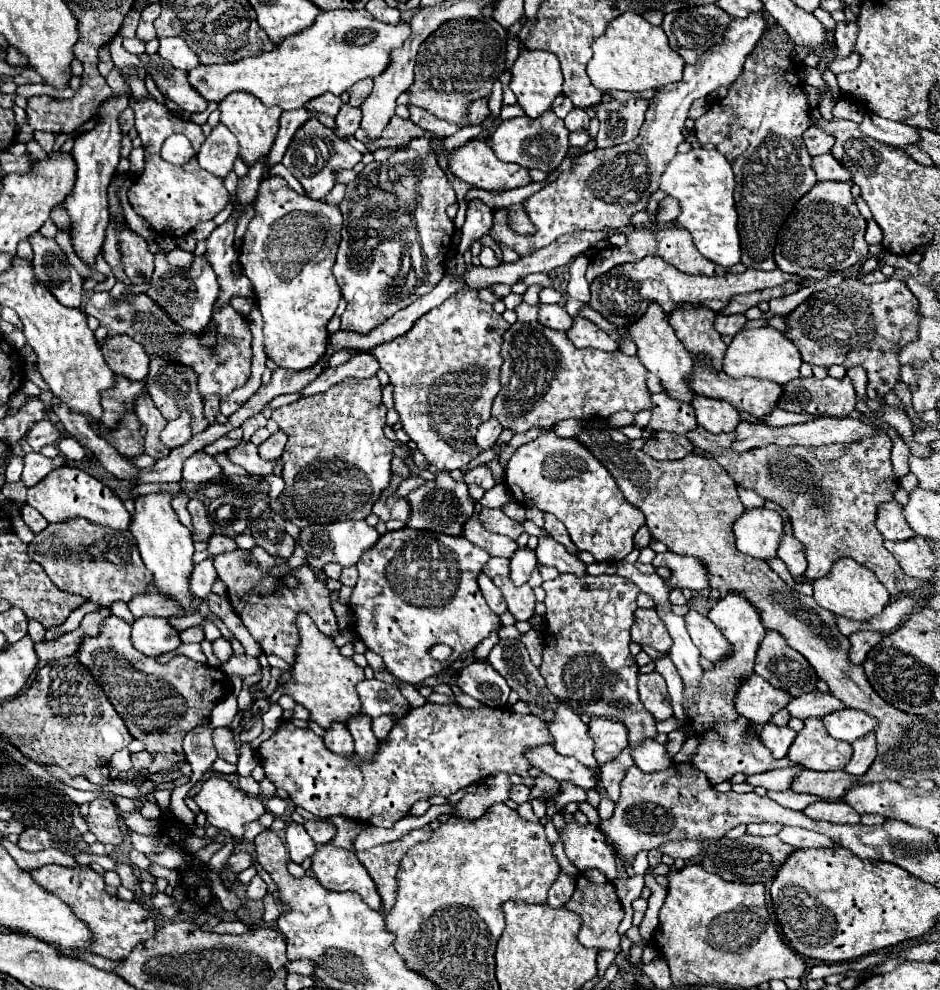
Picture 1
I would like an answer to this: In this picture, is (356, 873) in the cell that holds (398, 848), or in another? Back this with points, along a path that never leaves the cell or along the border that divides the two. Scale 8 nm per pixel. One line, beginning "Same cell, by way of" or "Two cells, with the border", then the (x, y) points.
Two cells, with the border (355, 851), (358, 860), (364, 865), (370, 878), (372, 878), (376, 885), (376, 890), (381, 898), (380, 911)

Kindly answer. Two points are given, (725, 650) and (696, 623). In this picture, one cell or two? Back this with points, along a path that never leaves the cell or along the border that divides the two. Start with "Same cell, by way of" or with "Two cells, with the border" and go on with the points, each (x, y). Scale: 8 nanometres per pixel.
Same cell, by way of (712, 632)

